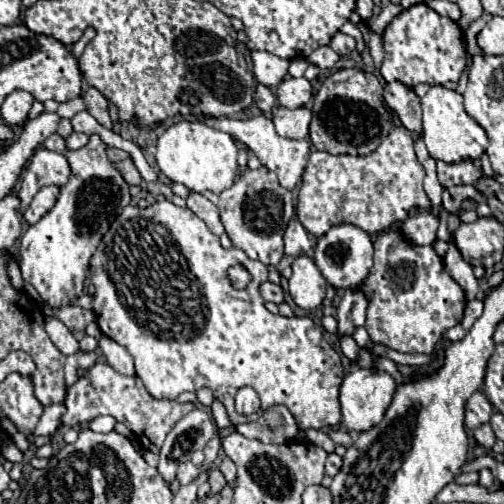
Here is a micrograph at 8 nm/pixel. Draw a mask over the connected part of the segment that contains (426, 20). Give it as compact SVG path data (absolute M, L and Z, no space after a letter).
M424 2L414 4L408 10L400 12L388 24L382 40L386 54L380 72L386 82L400 80L410 88L414 88L420 82L446 84L450 80L456 82L466 66L468 52L462 40L462 30L454 20L440 16Z

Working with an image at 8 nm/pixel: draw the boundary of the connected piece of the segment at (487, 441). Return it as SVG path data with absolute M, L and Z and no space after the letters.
M488 424L478 426L478 428L474 430L474 438L476 438L476 442L482 444L484 448L492 448L492 444L496 442L496 436L494 436L494 432L492 432L492 428L490 428Z

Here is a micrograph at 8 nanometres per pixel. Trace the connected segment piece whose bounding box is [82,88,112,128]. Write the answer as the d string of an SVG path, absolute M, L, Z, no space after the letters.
M88 88L88 92L82 96L86 110L106 128L112 128L112 120L108 116L108 100L96 90L96 88Z

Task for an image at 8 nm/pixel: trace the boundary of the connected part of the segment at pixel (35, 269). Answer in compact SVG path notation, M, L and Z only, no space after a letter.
M58 134L48 137L43 146L64 154L70 162L72 176L60 190L54 208L36 224L32 224L20 240L20 270L26 284L32 284L50 308L68 306L84 294L86 272L90 258L96 252L102 236L116 216L130 204L130 188L120 172L106 156L106 144L98 134L92 134L80 150L67 150L65 140Z

